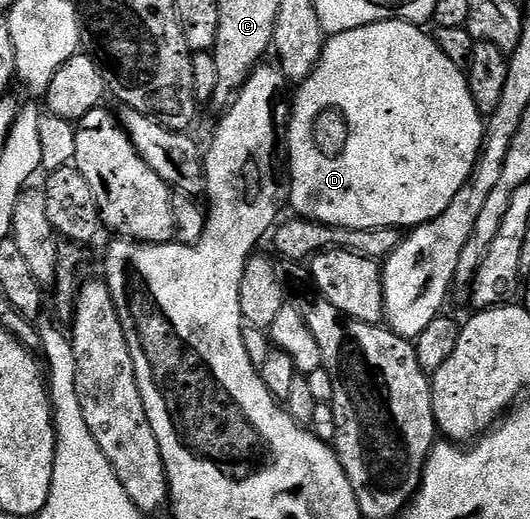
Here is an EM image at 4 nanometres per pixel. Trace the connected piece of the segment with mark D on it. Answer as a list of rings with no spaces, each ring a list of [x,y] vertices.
[[[387,19],[384,23],[363,25],[359,29],[344,31],[338,35],[329,35],[325,48],[315,65],[315,69],[296,88],[291,99],[289,113],[289,175],[287,171],[287,203],[294,207],[296,214],[303,219],[314,219],[317,223],[326,223],[343,229],[412,229],[430,223],[439,217],[455,201],[455,193],[471,177],[481,155],[481,146],[485,140],[486,120],[477,108],[475,97],[469,88],[466,72],[455,65],[439,49],[432,34],[424,35],[422,28],[415,23],[405,23],[402,19]]]

